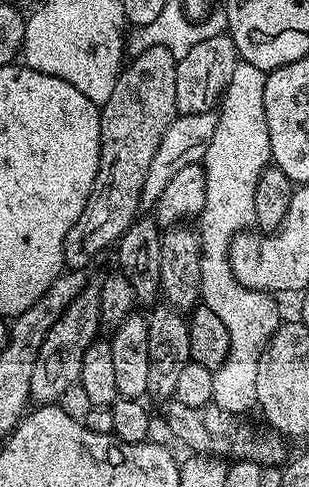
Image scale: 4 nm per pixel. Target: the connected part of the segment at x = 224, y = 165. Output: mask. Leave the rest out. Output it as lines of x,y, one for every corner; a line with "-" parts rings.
240,60
239,66
234,69
234,75
231,76
230,82
227,84
226,91
223,93
223,100
220,101
217,119
217,131
213,131
213,143
209,143
209,151
205,151
202,159
203,170
205,171
205,207
199,212
197,218
197,232
199,234
199,242
201,243
201,251
203,258
201,259
201,301
209,307
209,311
213,311
213,315
221,318
221,323
225,323
225,328
229,331
229,355
225,359
225,363
213,372
213,395
211,396
212,402
217,407
221,407
224,411
229,411
238,415
245,415
250,409
256,408
255,400
257,399
257,367
259,360
263,354
263,349
271,342
271,336
275,334
276,329
281,324
281,316
279,317
279,309
275,306
276,298
270,293
262,293
256,289
250,289
240,283
239,280
233,275
231,264
227,256
229,255
229,247
233,243
233,239
239,233
250,230
256,224
255,211
253,209
253,195
257,192
257,183
261,171
266,169
271,161
271,144
269,143
269,123
265,123
265,79
267,73
262,69
253,67
250,63

